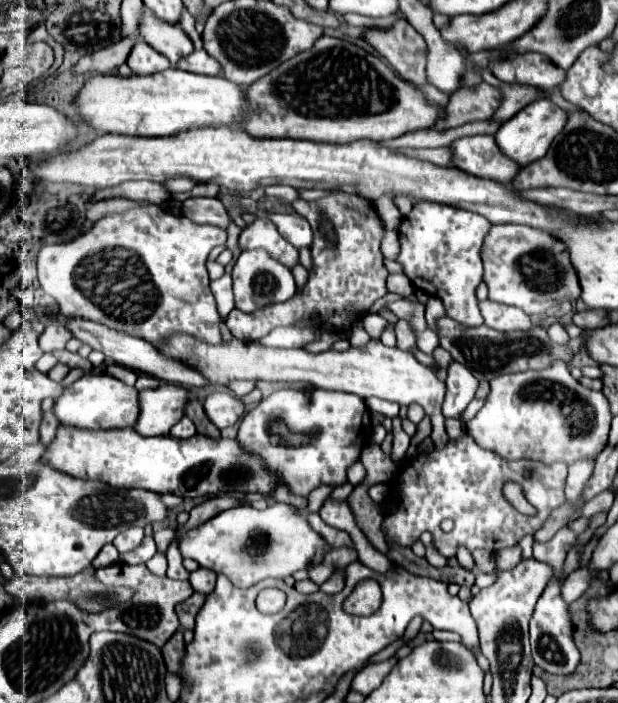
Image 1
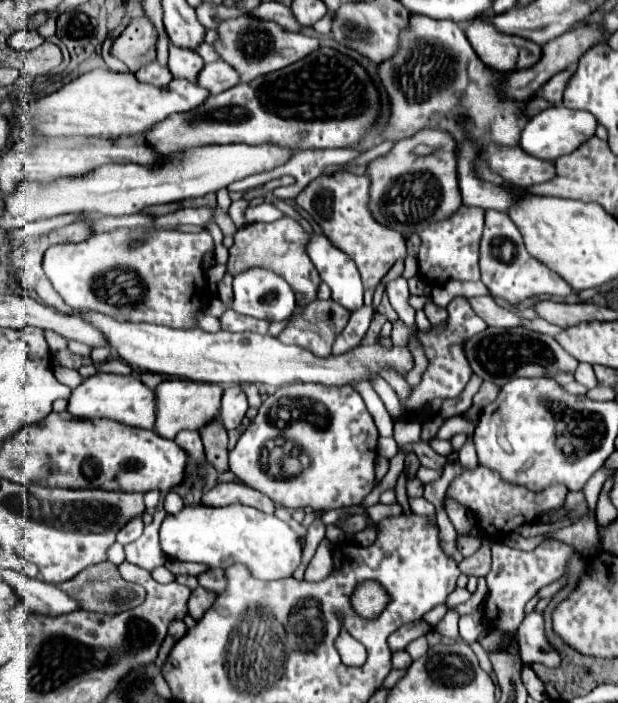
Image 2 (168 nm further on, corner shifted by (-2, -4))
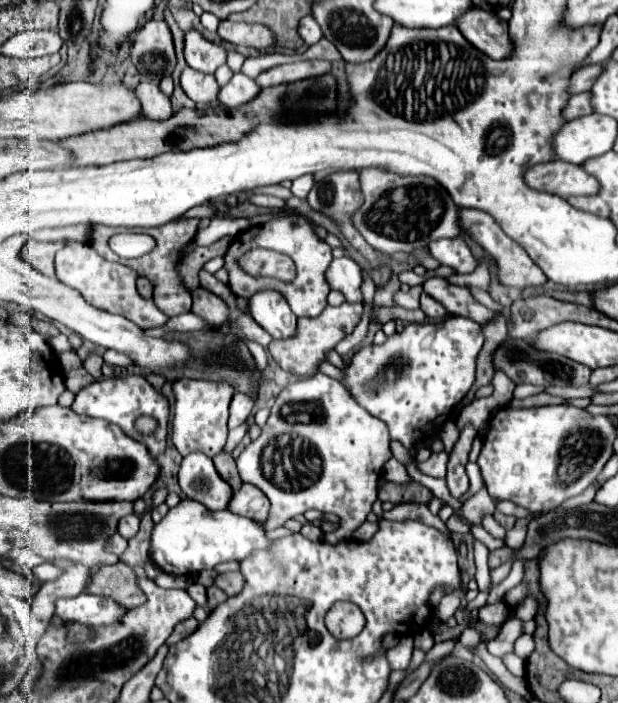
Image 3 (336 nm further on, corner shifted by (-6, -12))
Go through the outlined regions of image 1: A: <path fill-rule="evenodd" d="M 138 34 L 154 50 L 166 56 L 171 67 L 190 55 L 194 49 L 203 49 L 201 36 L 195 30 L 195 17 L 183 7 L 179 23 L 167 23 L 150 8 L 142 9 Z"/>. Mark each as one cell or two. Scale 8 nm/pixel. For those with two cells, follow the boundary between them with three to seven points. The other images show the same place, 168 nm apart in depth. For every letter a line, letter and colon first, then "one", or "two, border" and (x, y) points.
A: two, border (179, 23), (178, 26), (191, 39), (192, 45), (195, 48)

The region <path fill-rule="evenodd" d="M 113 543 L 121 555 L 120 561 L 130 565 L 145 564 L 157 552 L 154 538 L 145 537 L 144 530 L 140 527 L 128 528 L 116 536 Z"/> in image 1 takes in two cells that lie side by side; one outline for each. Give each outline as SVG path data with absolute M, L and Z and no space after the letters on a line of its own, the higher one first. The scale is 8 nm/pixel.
M132 527L116 536L113 543L114 547L118 549L118 553L122 555L126 552L131 552L134 548L138 548L143 540L145 540L143 528Z
M146 536L138 548L122 554L120 561L130 565L145 564L147 560L151 560L152 556L156 554L156 547L154 538Z

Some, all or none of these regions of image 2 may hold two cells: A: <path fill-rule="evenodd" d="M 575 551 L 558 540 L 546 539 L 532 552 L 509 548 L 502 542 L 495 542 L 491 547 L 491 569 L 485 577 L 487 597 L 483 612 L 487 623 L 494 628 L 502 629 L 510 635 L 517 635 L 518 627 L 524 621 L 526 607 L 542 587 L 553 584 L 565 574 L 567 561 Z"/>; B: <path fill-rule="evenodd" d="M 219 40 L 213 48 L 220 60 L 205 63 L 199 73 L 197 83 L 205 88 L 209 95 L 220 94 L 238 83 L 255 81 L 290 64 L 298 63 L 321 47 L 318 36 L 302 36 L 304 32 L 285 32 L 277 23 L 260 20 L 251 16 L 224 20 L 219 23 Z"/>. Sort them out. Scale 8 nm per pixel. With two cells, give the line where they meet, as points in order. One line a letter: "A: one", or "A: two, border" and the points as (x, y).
A: one
B: two, border (221, 59), (237, 73), (241, 82)

